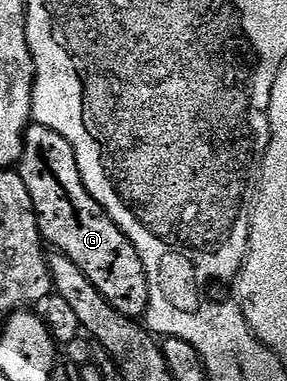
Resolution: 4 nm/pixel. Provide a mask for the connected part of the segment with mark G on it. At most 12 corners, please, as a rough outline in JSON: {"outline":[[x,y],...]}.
{"outline":[[32,122],[17,170],[39,234],[126,319],[147,310],[127,234],[65,137]]}

